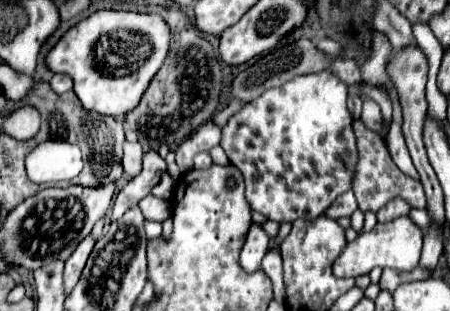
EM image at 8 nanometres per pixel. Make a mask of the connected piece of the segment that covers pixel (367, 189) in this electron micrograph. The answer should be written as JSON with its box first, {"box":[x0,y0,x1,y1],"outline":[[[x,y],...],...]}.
{"box":[353,121,425,211],"outline":[[[355,121],[353,123],[353,131],[355,131],[355,137],[357,137],[357,151],[361,147],[361,153],[359,153],[359,159],[357,159],[357,167],[355,167],[355,179],[353,179],[353,191],[355,191],[355,197],[357,197],[357,203],[359,203],[359,209],[361,211],[377,211],[381,209],[389,199],[393,197],[403,197],[407,199],[413,207],[421,207],[421,203],[425,203],[425,193],[423,193],[423,187],[419,181],[407,177],[393,161],[391,161],[391,155],[381,139],[379,133],[367,129],[363,125],[363,121]]]}

